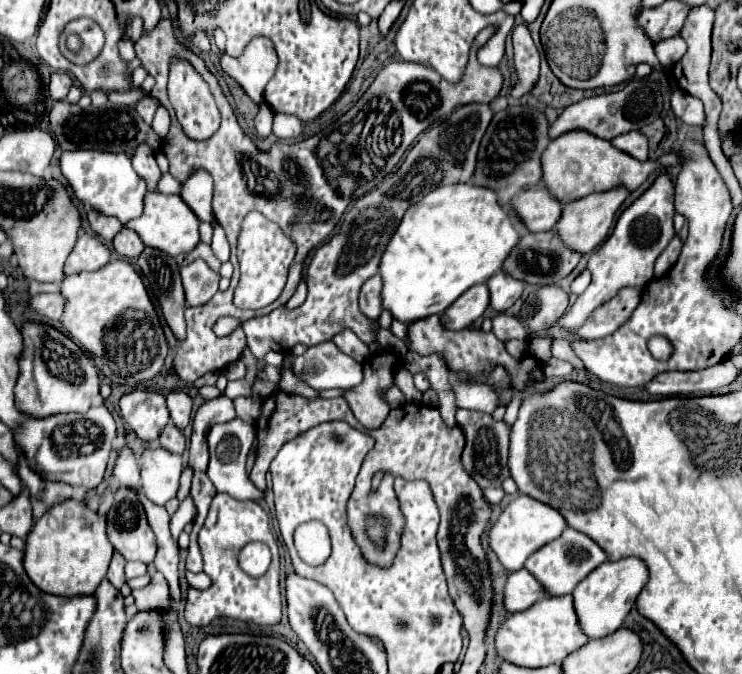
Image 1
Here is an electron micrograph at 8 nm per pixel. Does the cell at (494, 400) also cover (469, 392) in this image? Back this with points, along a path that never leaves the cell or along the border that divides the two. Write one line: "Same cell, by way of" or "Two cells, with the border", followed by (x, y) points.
Same cell, by way of (482, 396)

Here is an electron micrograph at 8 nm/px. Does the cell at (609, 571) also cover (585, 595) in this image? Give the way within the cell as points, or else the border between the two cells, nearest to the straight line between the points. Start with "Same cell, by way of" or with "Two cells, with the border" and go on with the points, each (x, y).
Same cell, by way of (599, 598)

